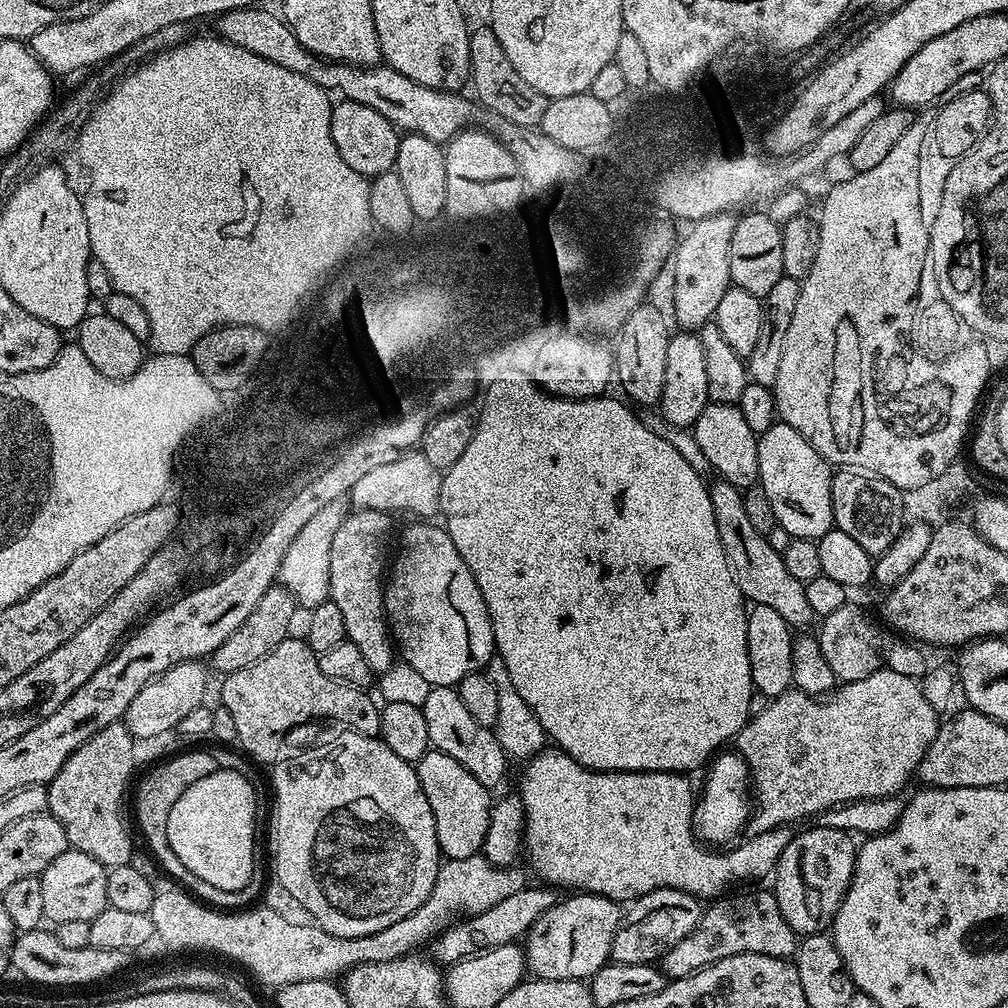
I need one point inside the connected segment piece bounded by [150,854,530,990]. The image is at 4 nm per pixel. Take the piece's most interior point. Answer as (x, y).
(278, 951)

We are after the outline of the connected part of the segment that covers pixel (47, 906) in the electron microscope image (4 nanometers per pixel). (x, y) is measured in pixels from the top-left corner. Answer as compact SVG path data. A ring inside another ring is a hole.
M75 850L64 852L58 858L54 858L54 862L50 862L50 866L46 866L46 870L41 872L39 877L42 882L42 910L45 917L49 921L52 920L53 925L62 922L92 921L108 907L108 869L94 858L90 858L90 854L82 854Z

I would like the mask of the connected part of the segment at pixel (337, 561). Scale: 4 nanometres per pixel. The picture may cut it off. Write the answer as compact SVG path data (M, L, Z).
M362 508L352 510L338 526L338 534L334 534L334 542L330 546L330 582L328 595L338 606L342 619L346 622L346 638L358 646L358 651L366 658L370 670L374 674L382 674L394 663L394 641L384 614L384 581L386 579L386 560L384 564L384 547L388 544L388 531L392 524L389 513Z

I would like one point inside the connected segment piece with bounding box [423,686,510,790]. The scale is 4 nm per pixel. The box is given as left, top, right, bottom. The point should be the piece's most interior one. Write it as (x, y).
(452, 730)

